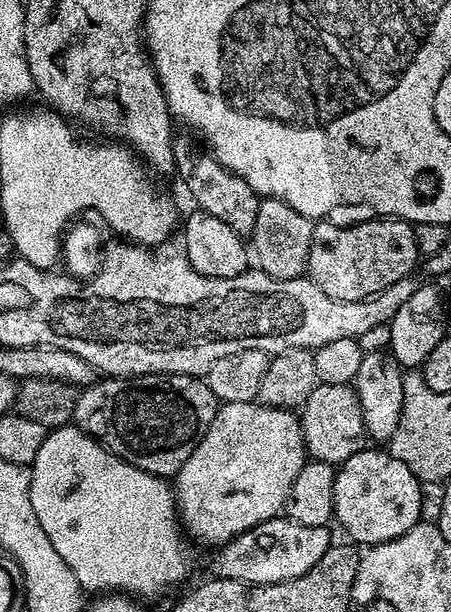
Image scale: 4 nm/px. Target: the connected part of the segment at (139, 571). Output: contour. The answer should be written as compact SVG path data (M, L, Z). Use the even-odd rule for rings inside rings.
M66 426L52 429L43 446L39 446L29 474L29 497L43 534L51 538L51 546L67 562L86 593L157 596L168 584L179 583L189 572L189 556L181 541L182 529L176 523L165 524L165 511L175 500L165 484L162 477L131 466L80 428Z

